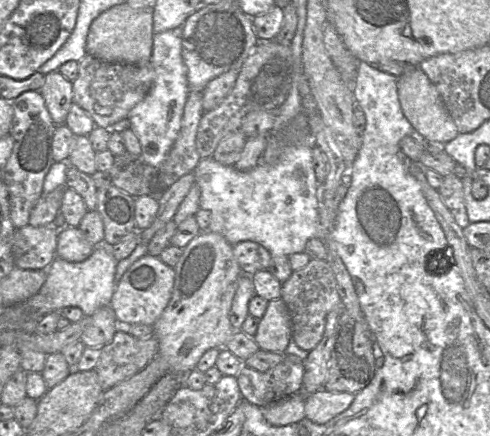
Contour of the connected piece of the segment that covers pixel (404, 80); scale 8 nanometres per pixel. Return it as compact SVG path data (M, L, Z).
M419 67L411 73L403 73L398 77L397 91L404 116L426 140L447 143L459 134L457 126L445 107L439 91Z

